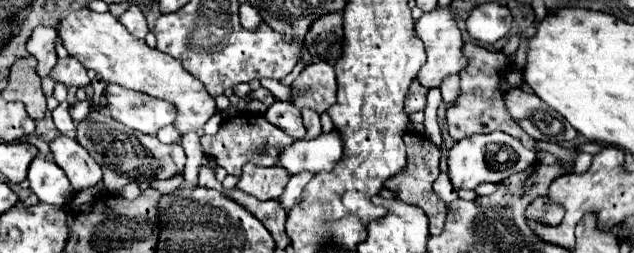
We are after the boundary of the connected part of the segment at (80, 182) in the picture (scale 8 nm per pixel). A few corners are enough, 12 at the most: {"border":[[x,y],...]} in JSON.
{"border":[[60,135],[50,151],[76,191],[102,179],[76,139]]}

